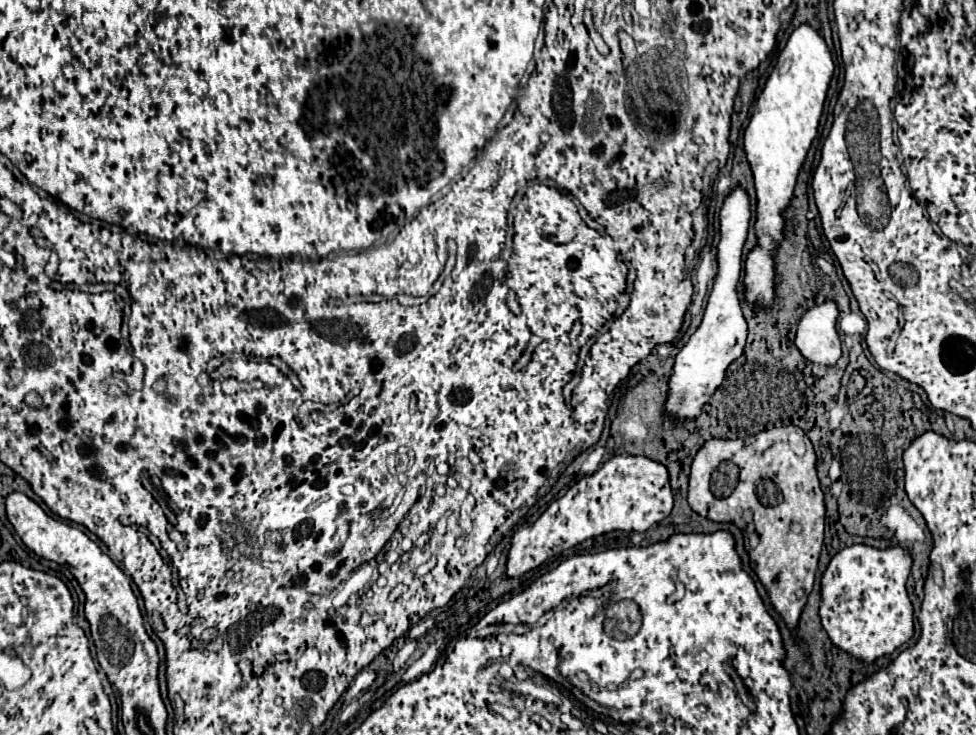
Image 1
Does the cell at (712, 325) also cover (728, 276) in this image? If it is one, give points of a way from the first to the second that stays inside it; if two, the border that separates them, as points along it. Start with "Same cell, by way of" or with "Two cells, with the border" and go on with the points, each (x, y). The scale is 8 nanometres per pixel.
Same cell, by way of (719, 301)

